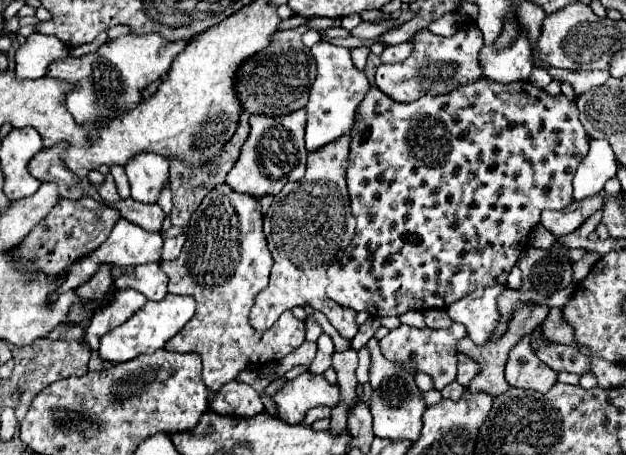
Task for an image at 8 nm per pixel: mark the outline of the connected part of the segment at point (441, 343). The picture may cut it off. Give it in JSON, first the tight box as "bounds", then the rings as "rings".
{"bounds":[381,323,467,391],"rings":[[[453,323],[449,329],[417,329],[409,325],[399,325],[397,329],[389,331],[381,341],[381,353],[389,361],[399,361],[399,363],[411,363],[417,371],[423,371],[433,377],[433,385],[437,391],[441,391],[447,383],[455,381],[457,375],[457,343],[467,337],[467,329],[461,327],[459,323]]]}

